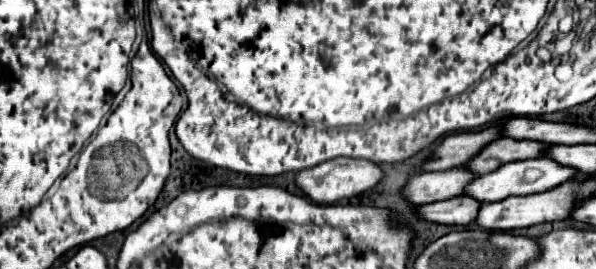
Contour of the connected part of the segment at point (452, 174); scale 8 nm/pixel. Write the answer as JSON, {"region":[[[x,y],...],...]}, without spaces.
{"region":[[[460,166],[450,168],[446,172],[424,172],[420,176],[410,178],[410,182],[404,188],[404,196],[418,206],[448,200],[454,196],[462,196],[462,190],[466,190],[466,186],[474,178],[476,174],[470,174]]]}

